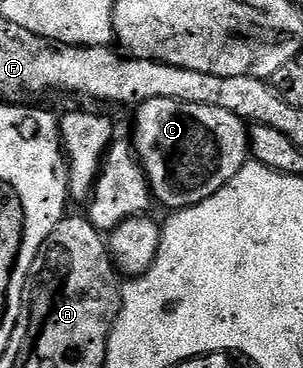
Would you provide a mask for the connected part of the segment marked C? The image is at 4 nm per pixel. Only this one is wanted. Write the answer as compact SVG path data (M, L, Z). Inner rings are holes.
M153 98L149 102L138 105L134 109L135 112L135 136L133 135L133 147L135 155L139 158L139 163L143 166L143 173L147 176L147 185L151 187L151 195L156 201L159 200L165 207L171 208L167 210L178 210L180 208L192 208L201 202L205 202L205 198L209 198L213 194L217 194L217 190L225 187L235 175L240 172L243 167L249 163L249 128L237 114L233 114L229 110L221 110L217 106L205 106L204 104L194 104L193 102L185 102L184 100L174 100L173 98Z

